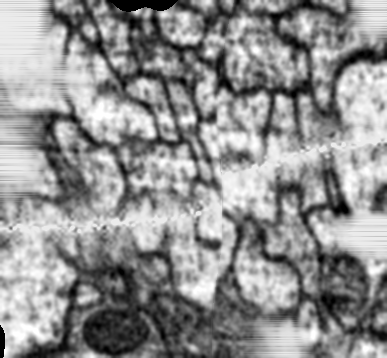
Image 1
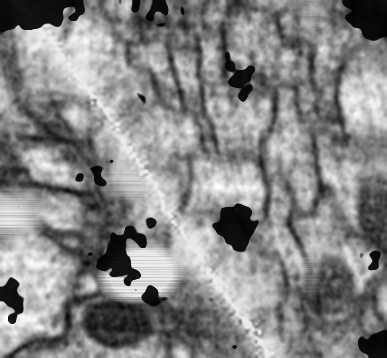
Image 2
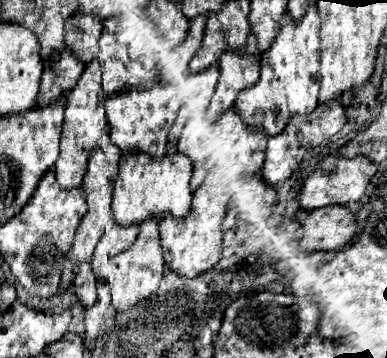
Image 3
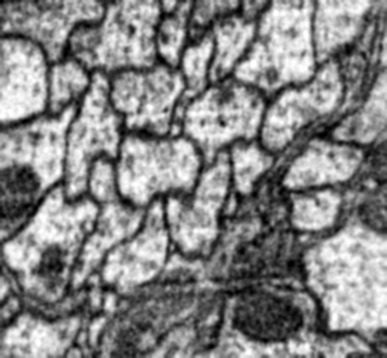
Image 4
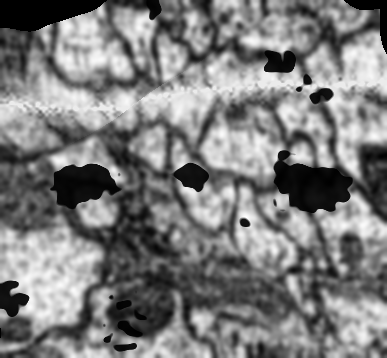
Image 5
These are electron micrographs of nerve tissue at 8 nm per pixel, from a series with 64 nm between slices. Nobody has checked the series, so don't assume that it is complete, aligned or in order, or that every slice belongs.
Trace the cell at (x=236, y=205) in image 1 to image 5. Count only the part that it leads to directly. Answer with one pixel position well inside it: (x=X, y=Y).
(x=250, y=145)

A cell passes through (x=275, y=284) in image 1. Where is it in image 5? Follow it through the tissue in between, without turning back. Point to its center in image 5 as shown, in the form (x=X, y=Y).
(x=264, y=249)

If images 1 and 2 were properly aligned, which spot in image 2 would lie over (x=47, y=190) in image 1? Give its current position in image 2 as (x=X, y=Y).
(x=60, y=179)

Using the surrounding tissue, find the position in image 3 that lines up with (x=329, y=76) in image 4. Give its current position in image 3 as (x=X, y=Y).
(x=335, y=96)

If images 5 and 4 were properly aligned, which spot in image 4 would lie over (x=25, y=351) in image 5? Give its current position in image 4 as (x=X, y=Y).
(x=378, y=357)

